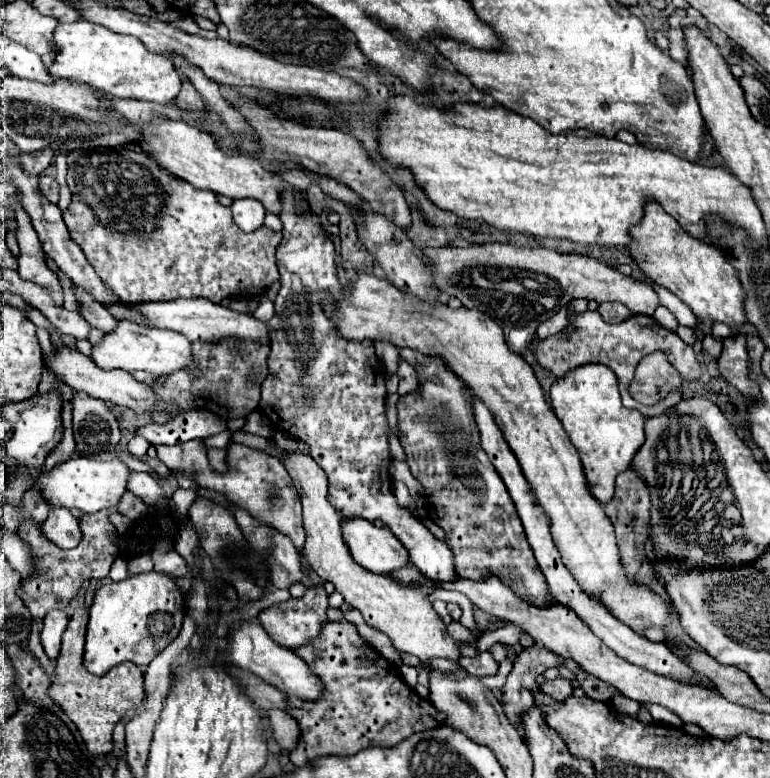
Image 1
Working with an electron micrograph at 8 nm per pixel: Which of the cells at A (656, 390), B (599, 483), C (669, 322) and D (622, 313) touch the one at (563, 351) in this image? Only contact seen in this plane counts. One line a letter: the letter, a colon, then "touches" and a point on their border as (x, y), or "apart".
A: touches (670, 391)
B: touches (617, 381)
C: touches (662, 325)
D: touches (611, 322)

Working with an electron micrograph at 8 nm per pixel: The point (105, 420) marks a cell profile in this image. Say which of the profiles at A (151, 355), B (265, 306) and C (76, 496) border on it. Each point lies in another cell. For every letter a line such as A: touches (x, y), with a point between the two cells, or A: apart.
A: apart
B: apart
C: touches (84, 457)

